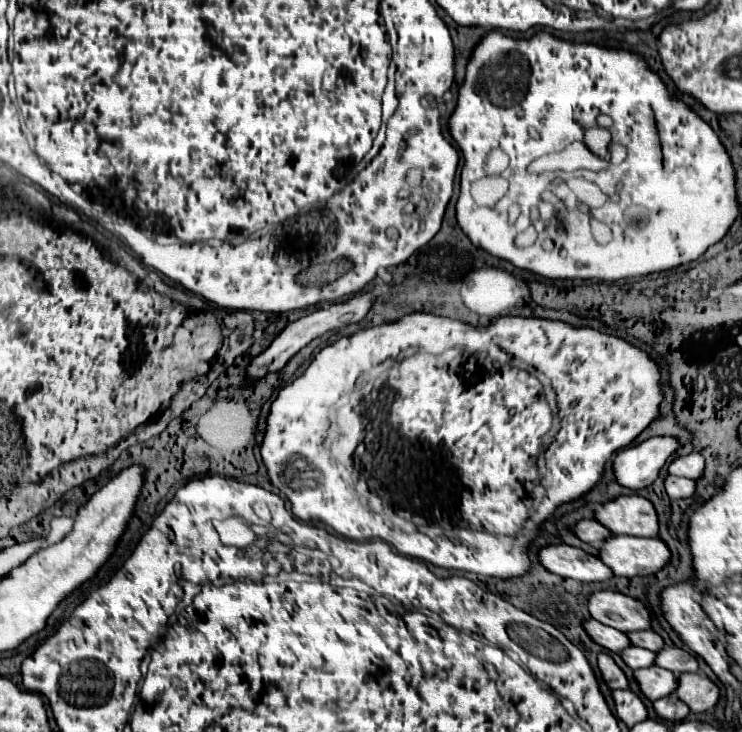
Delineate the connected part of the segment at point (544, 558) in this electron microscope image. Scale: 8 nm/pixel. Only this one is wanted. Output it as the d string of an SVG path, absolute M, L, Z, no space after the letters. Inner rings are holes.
M550 545L542 549L540 563L560 577L570 577L586 583L598 583L614 577L612 569L608 569L600 557L570 545Z

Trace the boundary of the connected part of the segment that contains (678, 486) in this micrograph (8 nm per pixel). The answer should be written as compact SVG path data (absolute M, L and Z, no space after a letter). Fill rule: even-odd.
M670 475L664 481L664 487L666 487L666 493L672 499L686 499L686 497L692 497L696 493L696 481L686 479L686 477L674 477L674 475Z

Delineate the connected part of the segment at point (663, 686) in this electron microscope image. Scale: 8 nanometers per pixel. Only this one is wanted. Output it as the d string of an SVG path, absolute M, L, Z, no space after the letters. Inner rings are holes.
M652 665L652 667L646 667L646 669L638 669L638 671L634 671L634 677L640 683L642 693L650 701L662 699L662 697L674 693L676 687L678 687L678 673L666 671L662 667L658 667L658 665Z

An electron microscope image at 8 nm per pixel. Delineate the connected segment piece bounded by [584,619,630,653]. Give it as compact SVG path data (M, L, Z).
M590 619L590 621L584 623L584 629L586 629L586 633L588 633L596 643L600 643L604 649L608 649L608 651L612 651L612 653L620 653L622 649L630 647L630 639L626 637L626 633L622 633L622 631L618 631L618 629L614 629L614 627L602 625L600 621Z

